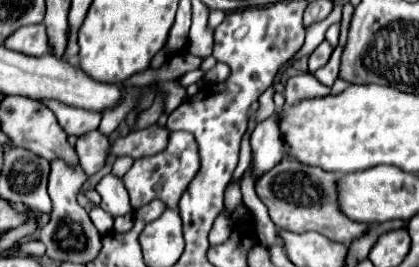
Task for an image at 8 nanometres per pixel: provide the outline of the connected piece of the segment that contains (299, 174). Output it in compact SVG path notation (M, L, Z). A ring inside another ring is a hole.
M281 160L271 172L255 182L255 190L263 204L269 208L269 216L279 230L289 232L319 232L327 238L343 244L351 244L371 230L371 224L353 222L339 208L337 178L333 172L325 172L315 166L301 164L297 160Z

